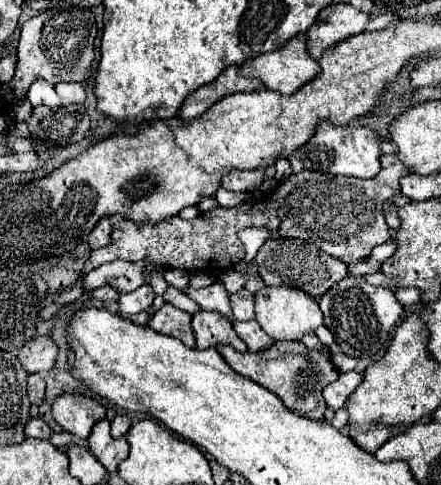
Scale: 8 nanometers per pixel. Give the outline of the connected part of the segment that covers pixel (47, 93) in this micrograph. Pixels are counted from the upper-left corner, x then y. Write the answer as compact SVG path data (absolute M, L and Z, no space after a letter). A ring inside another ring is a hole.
M36 80L30 90L28 90L28 100L32 106L50 106L50 108L58 108L62 106L62 98L56 94L54 86L48 84L46 80Z

